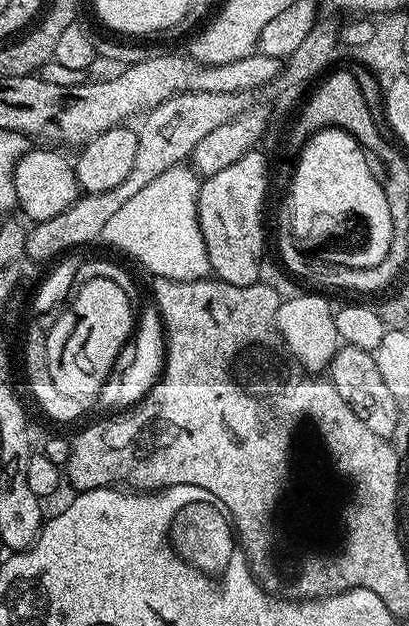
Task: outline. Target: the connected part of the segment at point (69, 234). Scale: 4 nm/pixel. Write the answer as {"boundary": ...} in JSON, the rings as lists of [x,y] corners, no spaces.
{"boundary":[[[183,91],[144,112],[142,119],[145,120],[141,127],[136,128],[139,149],[135,149],[135,162],[131,164],[127,178],[120,185],[115,185],[115,189],[107,189],[107,193],[82,194],[67,210],[59,213],[59,217],[51,217],[51,221],[36,224],[25,236],[26,256],[32,262],[34,259],[37,263],[45,263],[48,259],[56,260],[62,253],[81,249],[77,247],[85,247],[96,239],[100,240],[104,236],[107,221],[111,221],[111,217],[115,217],[115,213],[119,213],[119,209],[123,209],[123,205],[127,205],[127,201],[131,201],[139,189],[151,185],[159,173],[167,173],[167,169],[184,164],[192,156],[195,145],[199,145],[199,141],[203,141],[211,129],[227,125],[227,121],[245,110],[245,99],[246,96],[241,93]]]}

